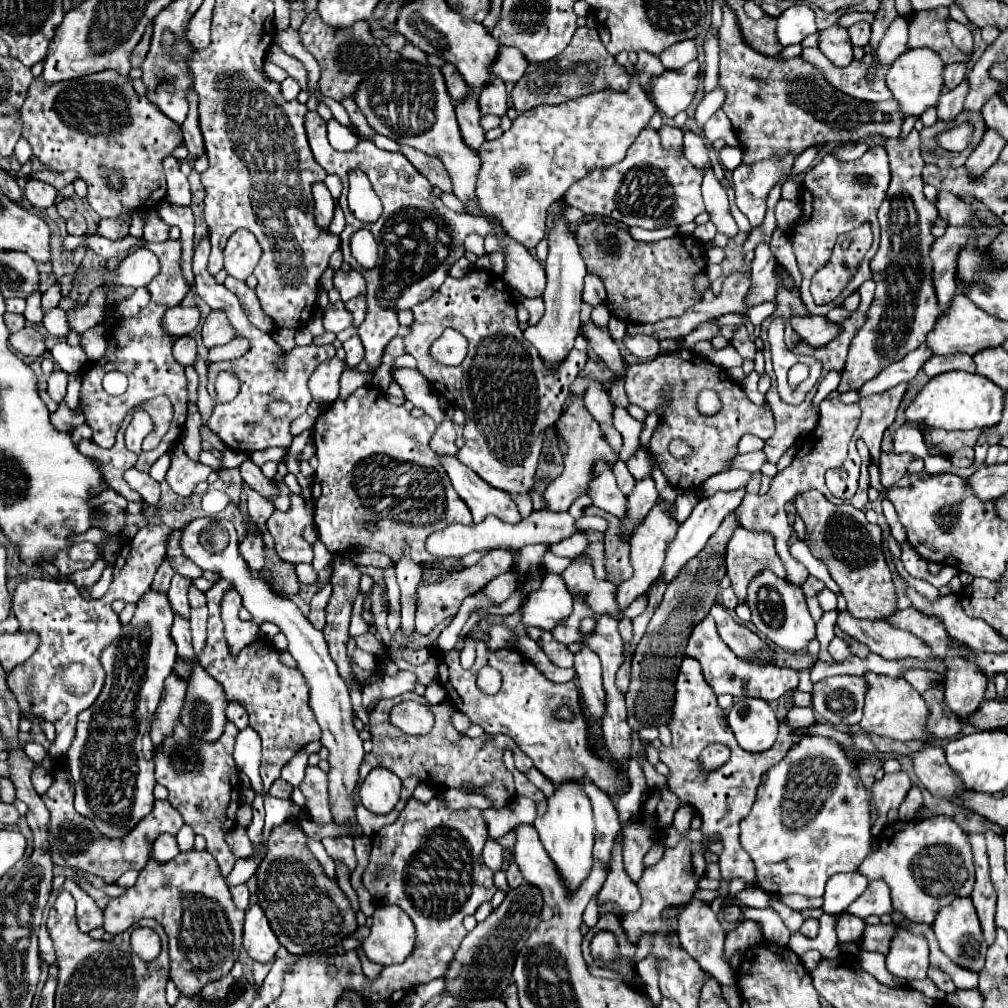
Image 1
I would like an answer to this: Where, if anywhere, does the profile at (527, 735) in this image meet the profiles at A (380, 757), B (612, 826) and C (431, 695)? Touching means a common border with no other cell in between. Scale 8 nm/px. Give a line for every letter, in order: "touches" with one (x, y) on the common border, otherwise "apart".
A: touches (506, 736)
B: touches (596, 785)
C: touches (445, 689)

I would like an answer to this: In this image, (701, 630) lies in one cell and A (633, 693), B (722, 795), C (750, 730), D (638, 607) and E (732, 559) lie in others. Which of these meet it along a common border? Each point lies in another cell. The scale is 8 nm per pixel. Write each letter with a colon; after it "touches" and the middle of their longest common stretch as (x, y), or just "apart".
A: touches (690, 633)
B: touches (708, 682)
C: touches (756, 697)
D: apart
E: apart

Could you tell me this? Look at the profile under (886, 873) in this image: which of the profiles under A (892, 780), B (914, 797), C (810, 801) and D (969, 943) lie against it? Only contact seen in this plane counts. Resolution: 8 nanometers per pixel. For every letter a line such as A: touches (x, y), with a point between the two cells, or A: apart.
A: touches (881, 830)
B: touches (908, 819)
C: touches (862, 860)
D: touches (960, 896)

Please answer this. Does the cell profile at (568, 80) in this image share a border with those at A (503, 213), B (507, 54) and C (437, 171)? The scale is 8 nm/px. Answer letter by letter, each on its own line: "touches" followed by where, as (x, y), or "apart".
A: touches (579, 96)
B: touches (523, 72)
C: apart

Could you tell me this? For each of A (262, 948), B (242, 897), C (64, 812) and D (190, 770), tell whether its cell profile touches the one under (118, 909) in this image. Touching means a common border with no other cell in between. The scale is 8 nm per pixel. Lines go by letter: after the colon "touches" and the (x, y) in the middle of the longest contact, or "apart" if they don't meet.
A: touches (242, 929)
B: touches (234, 901)
C: touches (146, 861)
D: touches (215, 861)

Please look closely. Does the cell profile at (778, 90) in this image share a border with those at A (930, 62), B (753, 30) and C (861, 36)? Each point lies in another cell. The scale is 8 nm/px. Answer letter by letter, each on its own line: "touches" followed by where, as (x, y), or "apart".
A: touches (899, 105)
B: touches (745, 42)
C: apart

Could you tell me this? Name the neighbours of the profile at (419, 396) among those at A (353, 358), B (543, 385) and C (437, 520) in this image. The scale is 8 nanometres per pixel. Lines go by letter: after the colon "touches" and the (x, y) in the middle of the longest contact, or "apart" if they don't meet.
A: apart
B: touches (426, 380)
C: touches (431, 417)

